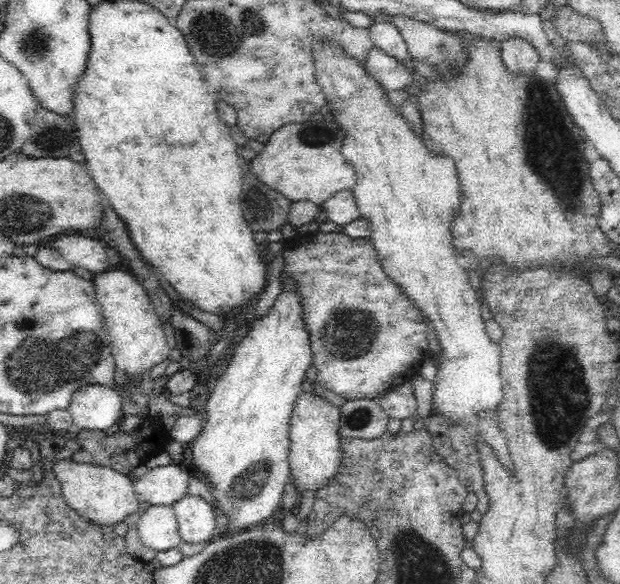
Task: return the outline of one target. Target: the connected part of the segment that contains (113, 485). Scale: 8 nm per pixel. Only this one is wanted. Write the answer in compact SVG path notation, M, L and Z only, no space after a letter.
M53 456L51 473L59 481L61 497L66 507L76 510L84 520L99 526L111 526L124 520L131 512L137 510L141 500L135 496L134 480L122 472L99 464L75 462L72 458Z

